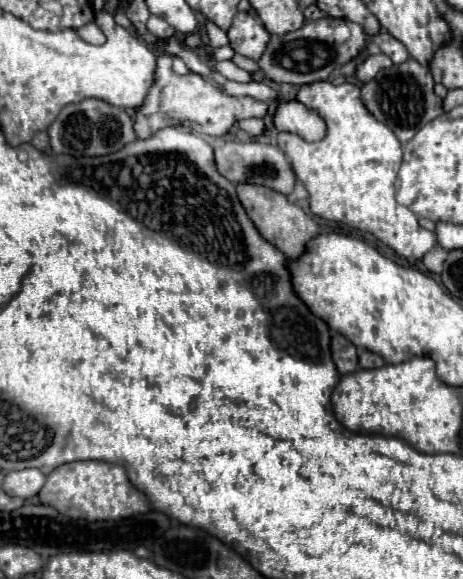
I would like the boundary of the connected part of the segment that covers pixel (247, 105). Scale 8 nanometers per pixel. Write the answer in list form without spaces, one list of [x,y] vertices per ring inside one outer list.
[[[161,54],[161,56],[157,56],[155,80],[149,88],[145,104],[141,104],[141,108],[137,108],[137,114],[133,116],[133,128],[135,128],[139,140],[153,136],[153,132],[159,132],[161,128],[179,126],[179,124],[195,134],[223,136],[235,120],[251,118],[251,116],[263,118],[265,112],[267,112],[265,102],[259,102],[249,96],[243,96],[243,98],[227,96],[223,90],[215,88],[213,84],[209,84],[195,72],[189,72],[185,76],[175,74],[171,70],[171,56]]]

